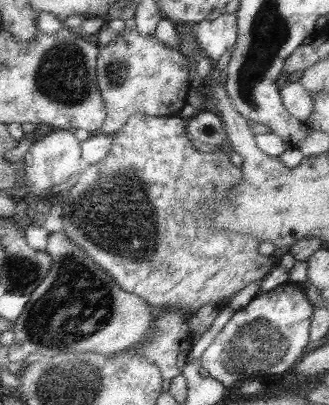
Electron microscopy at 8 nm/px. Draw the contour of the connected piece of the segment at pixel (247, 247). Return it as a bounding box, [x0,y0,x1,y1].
[59,112,275,313]

